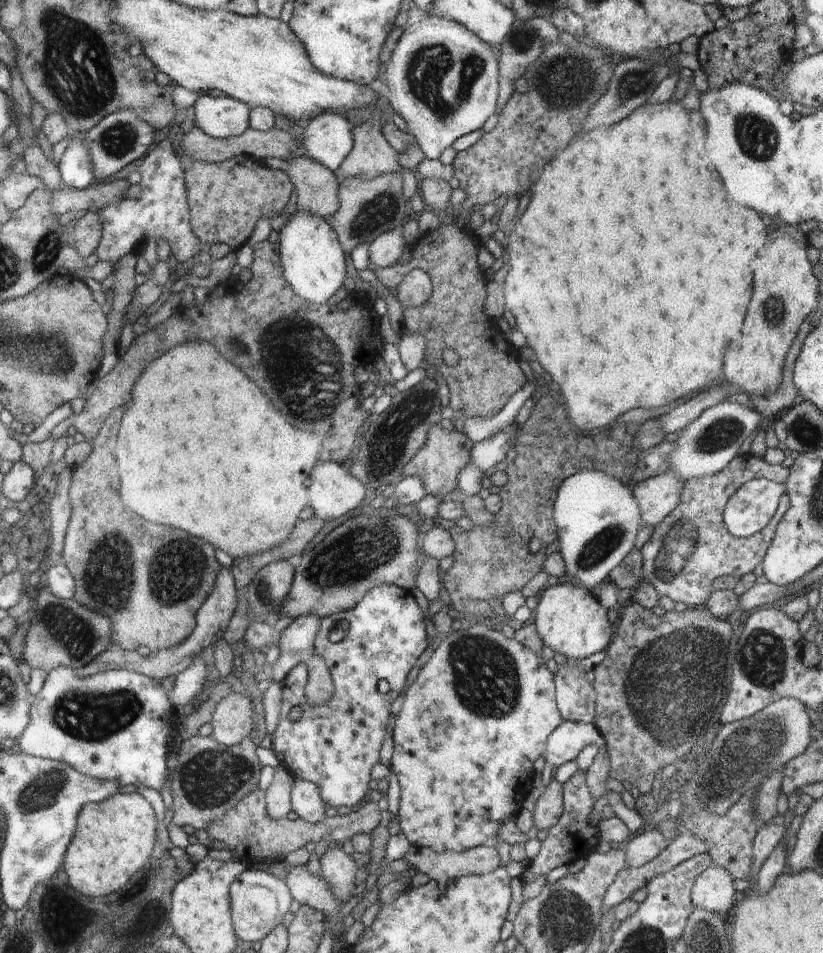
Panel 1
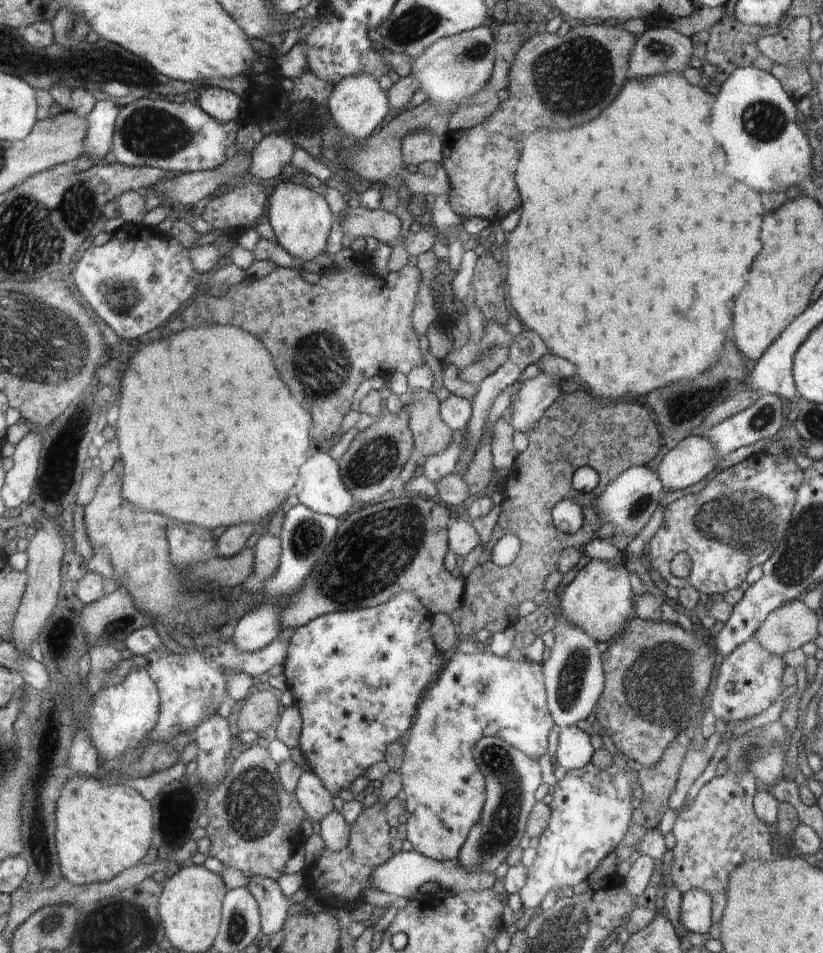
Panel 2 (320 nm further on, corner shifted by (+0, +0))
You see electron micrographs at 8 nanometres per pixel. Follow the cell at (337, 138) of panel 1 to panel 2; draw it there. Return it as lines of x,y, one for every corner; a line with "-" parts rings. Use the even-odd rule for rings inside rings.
362,73
349,76
334,84
333,94
327,108
330,120
334,121
344,132
345,136
366,139
374,132
378,124
390,114
391,102
386,98
386,90
380,88
380,82
374,75

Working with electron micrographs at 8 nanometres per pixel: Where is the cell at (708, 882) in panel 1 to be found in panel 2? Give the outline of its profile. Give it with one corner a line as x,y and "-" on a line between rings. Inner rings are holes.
692,889
682,895
679,923
686,931
708,934
712,926
711,896
703,890

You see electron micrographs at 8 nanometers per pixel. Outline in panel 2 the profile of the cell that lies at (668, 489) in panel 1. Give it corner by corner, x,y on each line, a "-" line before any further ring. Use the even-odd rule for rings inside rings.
688,435
659,458
654,469
669,492
682,490
700,482
716,468
718,451
706,437

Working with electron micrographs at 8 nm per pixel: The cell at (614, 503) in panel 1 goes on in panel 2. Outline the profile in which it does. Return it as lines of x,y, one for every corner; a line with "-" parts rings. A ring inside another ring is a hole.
637,466
629,467
618,479
612,481
601,493
597,507
601,512
599,515
605,523
614,524
614,535
606,538
611,543
612,538
617,534
632,536
644,528
644,524
650,520
652,512
658,506
658,498
662,496
662,481
654,467

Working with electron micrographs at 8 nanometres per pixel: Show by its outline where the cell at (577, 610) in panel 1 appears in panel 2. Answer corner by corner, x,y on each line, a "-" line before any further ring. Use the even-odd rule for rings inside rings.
592,559
572,582
559,591
562,615
596,642
612,642
632,614
632,588
624,565

